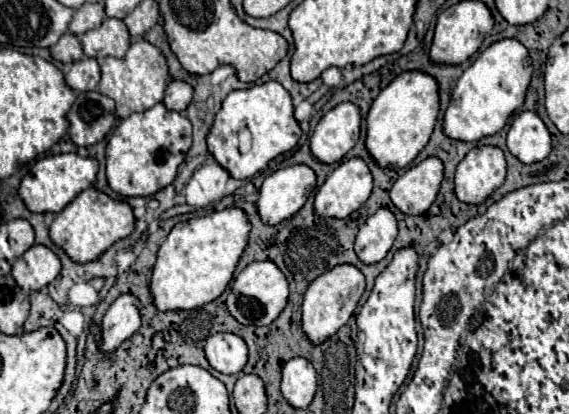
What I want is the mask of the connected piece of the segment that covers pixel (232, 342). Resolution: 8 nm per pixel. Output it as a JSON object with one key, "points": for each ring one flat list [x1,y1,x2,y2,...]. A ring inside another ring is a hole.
{"points":[[214,334,204,346,208,364,222,374,238,374,248,362,246,342,236,334]]}

